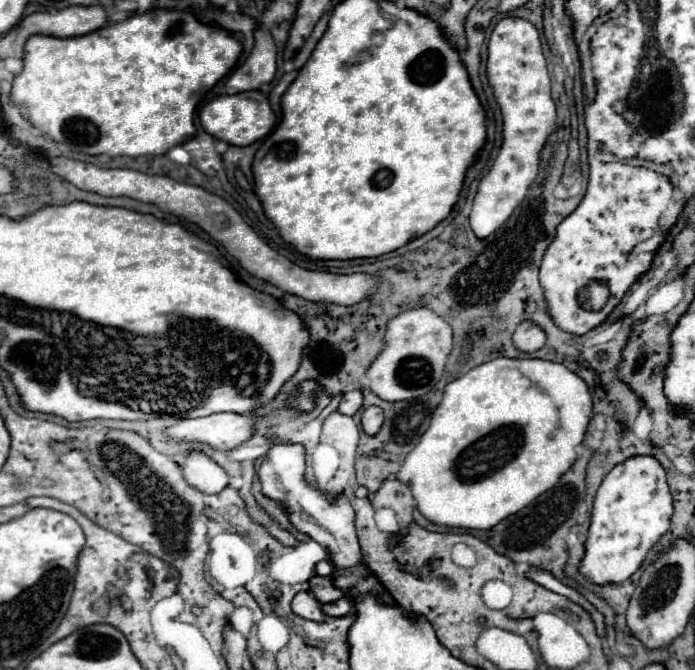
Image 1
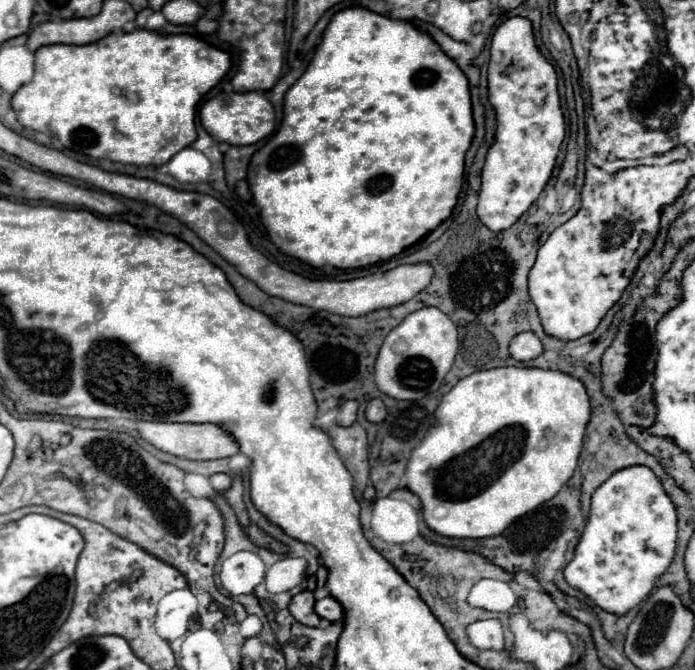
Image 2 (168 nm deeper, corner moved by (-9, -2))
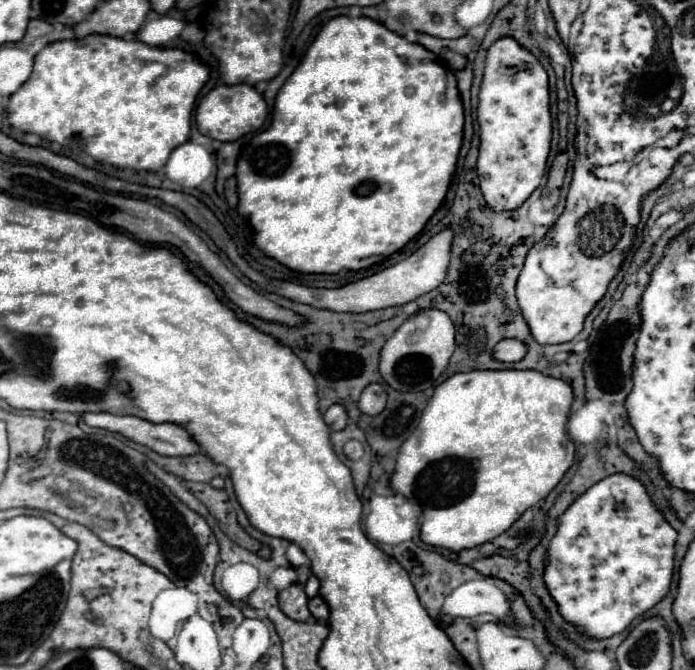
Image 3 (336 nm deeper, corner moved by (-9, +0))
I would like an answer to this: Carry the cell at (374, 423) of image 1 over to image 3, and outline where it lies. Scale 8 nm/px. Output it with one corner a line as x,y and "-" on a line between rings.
371,384
367,386
367,390
363,390
361,398
359,398
359,410
367,416
377,416
387,402
387,394
383,390
381,384

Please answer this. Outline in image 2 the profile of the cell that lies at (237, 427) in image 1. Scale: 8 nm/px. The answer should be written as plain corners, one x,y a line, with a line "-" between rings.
137,422
137,432
143,440
153,444
157,450
187,458
187,460
213,460
229,458
239,452
235,440
223,432
217,424
175,424
175,422

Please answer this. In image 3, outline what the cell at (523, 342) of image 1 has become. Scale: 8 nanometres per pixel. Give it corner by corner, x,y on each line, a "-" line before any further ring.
517,338
501,340
493,348
493,356
495,356
495,360
501,360
501,362
519,362
527,356
527,344

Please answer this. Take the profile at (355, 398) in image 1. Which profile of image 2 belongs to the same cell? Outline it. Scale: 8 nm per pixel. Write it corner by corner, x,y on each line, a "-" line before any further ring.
345,400
337,410
337,424
339,426
351,426
357,420
357,402

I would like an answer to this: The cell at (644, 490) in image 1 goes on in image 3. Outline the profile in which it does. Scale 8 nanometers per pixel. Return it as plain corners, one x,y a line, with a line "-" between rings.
611,474
581,494
559,518
559,530
549,546
545,584
561,616
579,626
587,636
609,638
623,632
633,618
653,608
667,592
673,576
673,546
677,532
653,504
645,484
629,474

